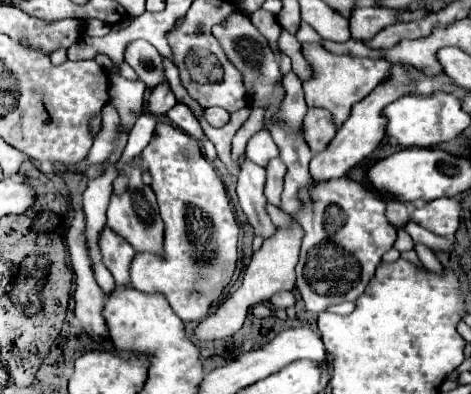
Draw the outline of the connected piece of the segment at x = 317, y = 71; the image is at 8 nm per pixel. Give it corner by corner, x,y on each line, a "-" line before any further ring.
303,44
303,56
313,70
313,76
303,82
305,102
309,108
325,108
333,116
333,124
341,128
341,124
349,118
351,106
371,94
381,82
385,82
391,74
393,64
387,58
357,58
345,54
331,54
317,44

